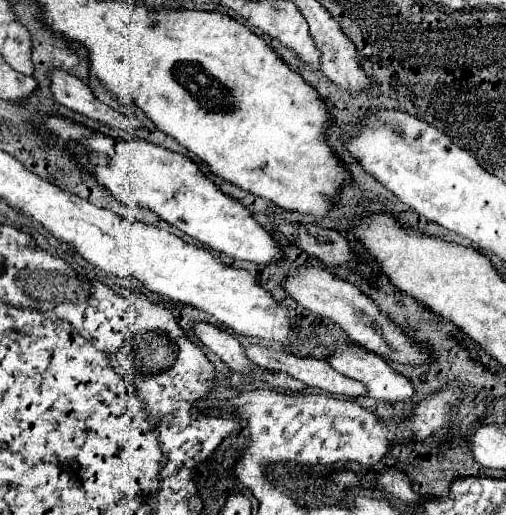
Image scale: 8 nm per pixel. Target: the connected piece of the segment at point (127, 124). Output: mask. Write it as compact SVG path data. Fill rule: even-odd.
M53 70L49 74L51 78L51 90L53 96L59 104L63 104L65 108L83 114L87 118L93 118L109 128L119 128L125 132L131 130L139 130L143 126L143 122L137 116L127 116L127 114L119 114L113 108L109 108L107 104L99 102L93 92L75 76L61 72L61 70Z

